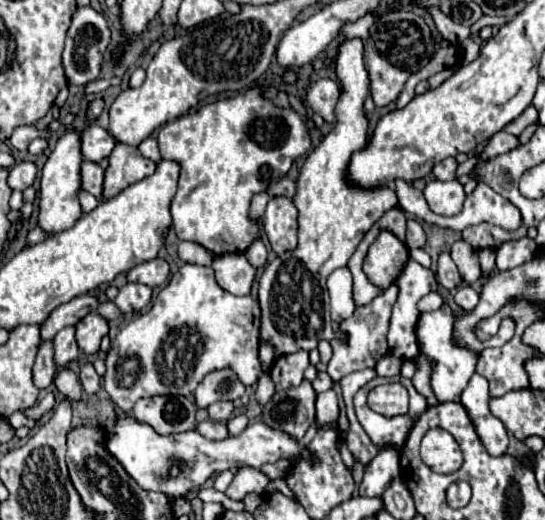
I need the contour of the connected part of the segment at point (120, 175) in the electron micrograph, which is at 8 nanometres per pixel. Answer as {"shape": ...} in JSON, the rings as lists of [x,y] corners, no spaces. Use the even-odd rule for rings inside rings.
{"shape":[[[116,143],[108,159],[110,163],[108,169],[104,171],[104,189],[102,189],[104,199],[116,197],[128,185],[152,175],[152,171],[156,169],[156,163],[148,163],[148,159],[144,159],[136,151],[136,147],[124,143]]]}

